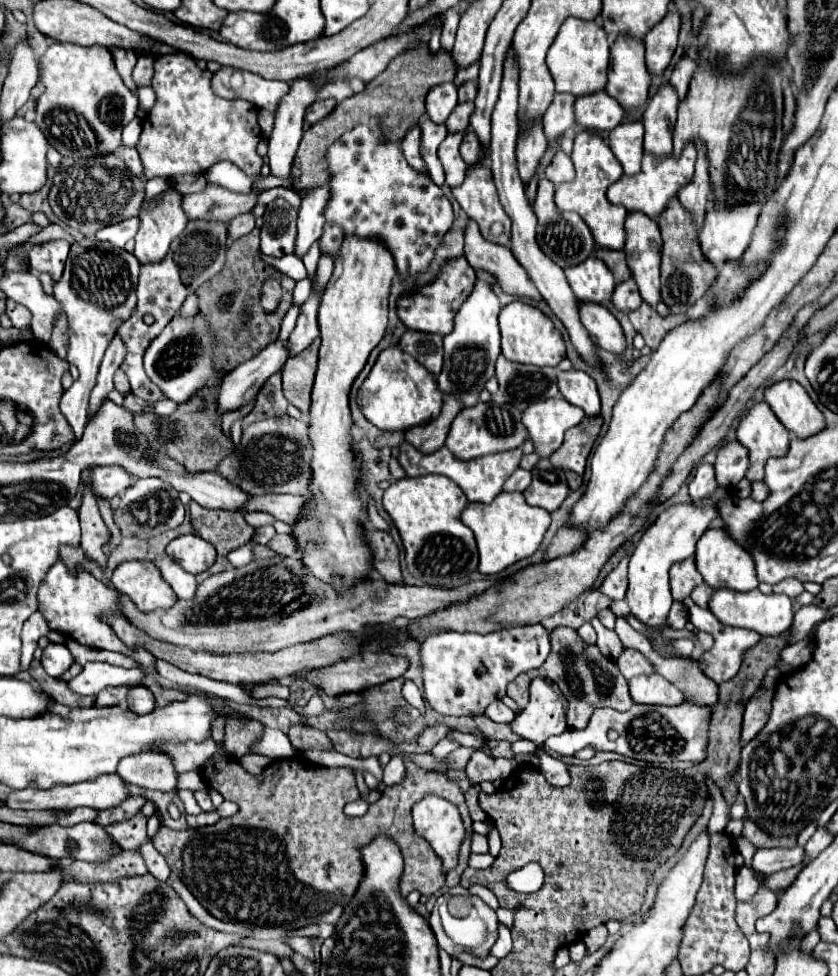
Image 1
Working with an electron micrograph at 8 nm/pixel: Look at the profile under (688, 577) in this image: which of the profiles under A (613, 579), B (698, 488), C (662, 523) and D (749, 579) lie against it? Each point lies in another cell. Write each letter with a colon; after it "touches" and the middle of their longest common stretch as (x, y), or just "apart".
A: apart
B: apart
C: touches (669, 575)
D: touches (697, 569)

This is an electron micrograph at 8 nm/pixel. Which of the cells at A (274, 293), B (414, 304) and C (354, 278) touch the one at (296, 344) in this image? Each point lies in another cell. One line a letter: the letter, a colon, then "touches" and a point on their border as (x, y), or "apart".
A: apart
B: apart
C: touches (317, 318)

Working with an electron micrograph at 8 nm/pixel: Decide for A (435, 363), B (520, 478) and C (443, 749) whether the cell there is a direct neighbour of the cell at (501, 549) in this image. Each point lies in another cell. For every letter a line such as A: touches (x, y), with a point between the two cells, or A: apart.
A: apart
B: touches (512, 491)
C: apart

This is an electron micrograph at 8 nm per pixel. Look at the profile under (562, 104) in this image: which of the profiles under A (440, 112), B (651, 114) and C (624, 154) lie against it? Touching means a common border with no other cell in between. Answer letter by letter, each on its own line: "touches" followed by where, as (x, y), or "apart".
A: apart
B: apart
C: apart

